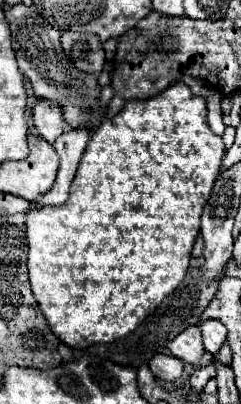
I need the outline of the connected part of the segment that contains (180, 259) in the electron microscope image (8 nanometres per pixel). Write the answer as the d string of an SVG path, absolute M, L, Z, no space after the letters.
M181 82L169 86L155 98L127 102L127 106L117 116L103 120L101 126L93 130L89 144L83 152L81 164L77 168L75 180L71 184L69 200L63 206L43 206L43 208L31 210L31 212L27 212L27 222L25 222L27 224L27 242L29 242L27 266L29 266L31 288L39 302L39 308L43 310L43 314L47 318L47 324L51 326L53 334L63 344L67 344L69 348L87 348L91 344L115 342L117 338L123 338L131 330L135 330L135 326L139 326L139 322L143 322L143 318L147 318L147 314L151 314L151 310L155 310L155 306L159 306L159 302L163 302L163 298L167 298L167 294L171 294L171 290L175 290L175 286L179 286L179 282L183 280L183 276L189 268L191 248L193 248L195 238L199 236L201 212L203 212L205 202L209 200L213 184L219 176L223 154L225 154L223 138L213 134L207 124L205 98L195 96Z

